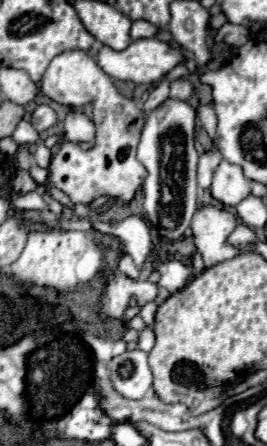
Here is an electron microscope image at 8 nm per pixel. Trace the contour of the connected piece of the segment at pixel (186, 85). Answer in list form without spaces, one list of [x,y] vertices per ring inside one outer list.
[[[176,79],[176,81],[170,83],[170,97],[190,99],[194,93],[196,93],[196,89],[188,79]]]

